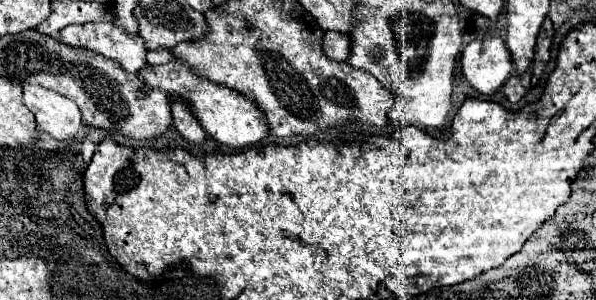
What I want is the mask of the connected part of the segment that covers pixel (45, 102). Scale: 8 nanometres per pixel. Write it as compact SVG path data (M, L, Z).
M23 86L23 102L35 114L37 126L57 140L73 140L81 130L83 116L77 104L45 86Z

